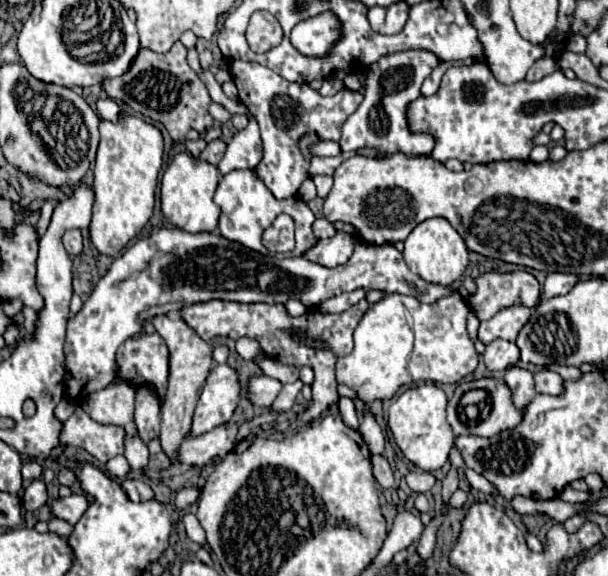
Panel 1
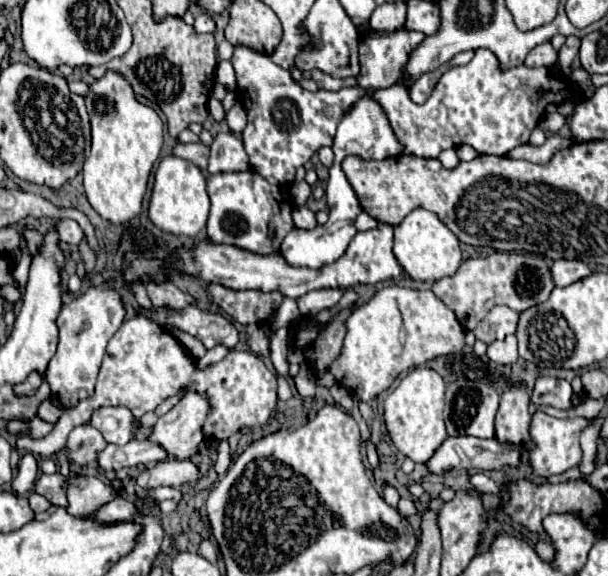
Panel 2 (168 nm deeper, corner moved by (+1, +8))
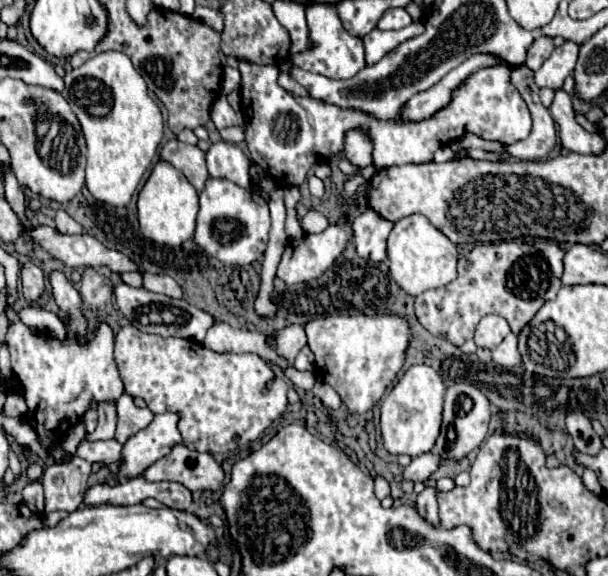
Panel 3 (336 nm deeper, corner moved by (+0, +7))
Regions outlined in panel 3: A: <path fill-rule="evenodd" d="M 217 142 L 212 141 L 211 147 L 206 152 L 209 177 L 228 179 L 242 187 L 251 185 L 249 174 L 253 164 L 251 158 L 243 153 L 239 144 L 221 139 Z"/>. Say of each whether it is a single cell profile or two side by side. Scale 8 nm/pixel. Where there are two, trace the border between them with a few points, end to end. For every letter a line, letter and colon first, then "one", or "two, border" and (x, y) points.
A: one

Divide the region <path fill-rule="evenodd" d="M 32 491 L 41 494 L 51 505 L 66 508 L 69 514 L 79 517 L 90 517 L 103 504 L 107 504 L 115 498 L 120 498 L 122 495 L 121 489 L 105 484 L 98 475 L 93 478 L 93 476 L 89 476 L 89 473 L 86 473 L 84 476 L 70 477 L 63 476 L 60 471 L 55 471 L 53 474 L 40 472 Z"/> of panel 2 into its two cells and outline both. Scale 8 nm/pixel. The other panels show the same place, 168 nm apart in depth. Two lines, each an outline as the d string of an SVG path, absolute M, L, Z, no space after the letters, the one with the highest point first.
M55 471L53 474L40 472L32 491L41 494L51 505L66 508L68 506L66 493L70 480L72 477L63 476L60 471Z
M98 475L72 477L67 487L67 512L73 516L90 517L97 512L103 504L120 498L122 490L118 487L109 486L100 480Z

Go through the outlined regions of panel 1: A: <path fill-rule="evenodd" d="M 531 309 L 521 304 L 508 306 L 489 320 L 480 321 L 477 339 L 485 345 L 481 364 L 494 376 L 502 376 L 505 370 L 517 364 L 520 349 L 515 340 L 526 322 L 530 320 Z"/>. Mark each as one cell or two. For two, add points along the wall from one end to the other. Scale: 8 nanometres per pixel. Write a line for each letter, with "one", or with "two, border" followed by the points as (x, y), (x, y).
A: two, border (514, 342), (498, 337), (485, 345)

